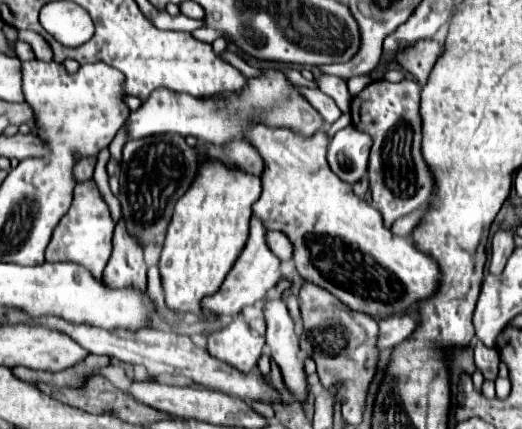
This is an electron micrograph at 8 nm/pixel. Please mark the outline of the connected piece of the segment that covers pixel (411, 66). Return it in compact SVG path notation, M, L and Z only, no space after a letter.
M420 39L414 45L400 49L394 59L402 67L402 71L410 73L420 85L426 85L428 75L442 53L444 53L444 45L440 41Z

